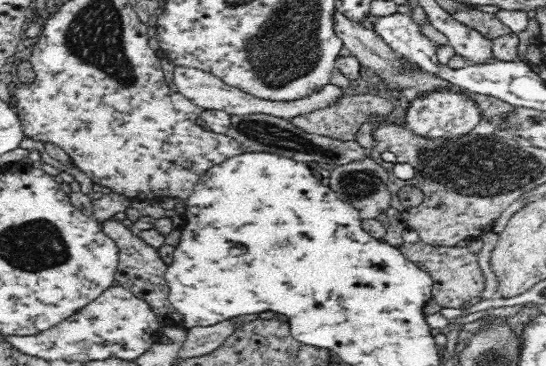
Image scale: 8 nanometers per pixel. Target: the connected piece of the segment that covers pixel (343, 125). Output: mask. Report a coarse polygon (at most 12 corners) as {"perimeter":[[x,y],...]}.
{"perimeter":[[372,94],[348,95],[290,122],[306,133],[354,140],[371,115],[393,104]]}

